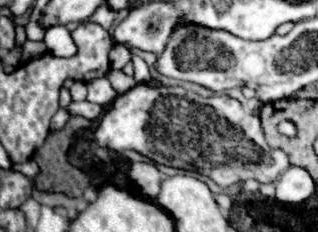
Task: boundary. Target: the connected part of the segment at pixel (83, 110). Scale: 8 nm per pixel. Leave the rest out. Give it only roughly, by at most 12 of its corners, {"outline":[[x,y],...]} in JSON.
{"outline":[[87,100],[71,102],[67,112],[95,120],[101,114],[99,104]]}

